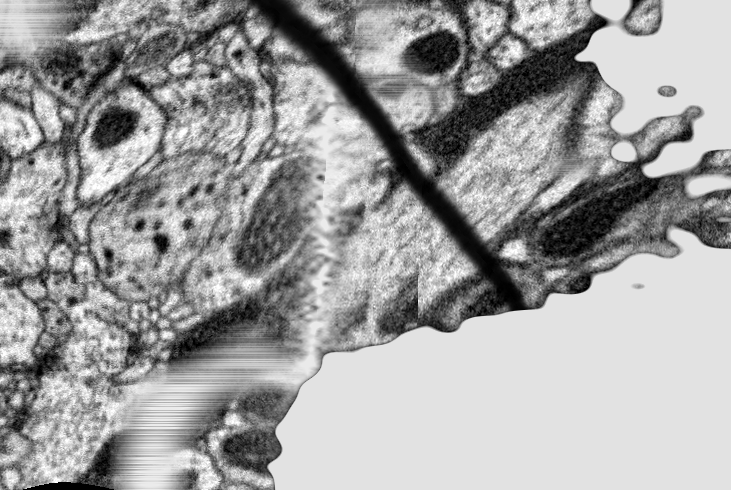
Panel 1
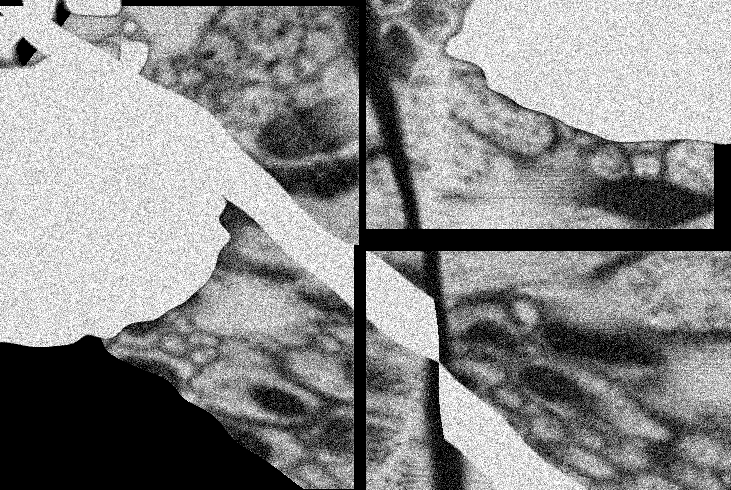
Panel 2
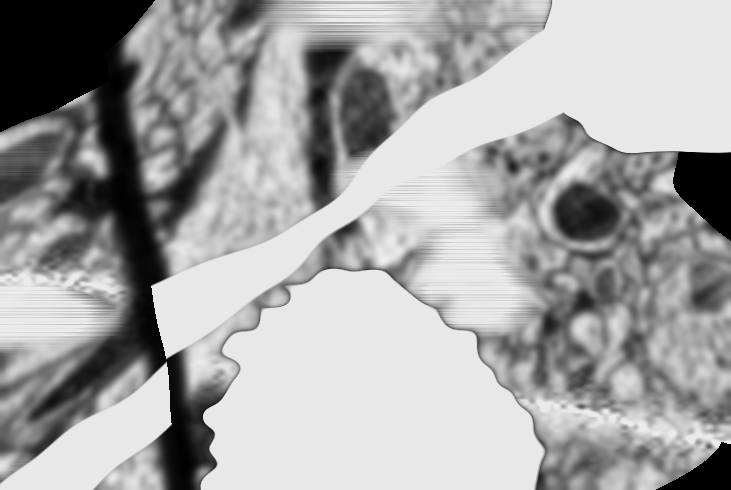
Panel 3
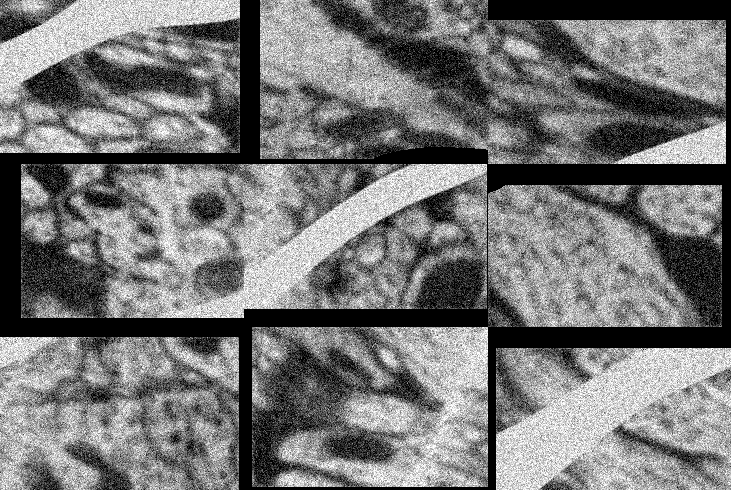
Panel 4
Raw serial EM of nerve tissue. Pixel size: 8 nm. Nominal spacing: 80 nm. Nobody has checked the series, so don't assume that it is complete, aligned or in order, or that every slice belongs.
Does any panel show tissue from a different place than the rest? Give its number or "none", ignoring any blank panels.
none

